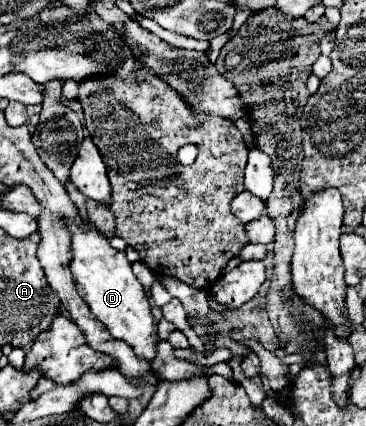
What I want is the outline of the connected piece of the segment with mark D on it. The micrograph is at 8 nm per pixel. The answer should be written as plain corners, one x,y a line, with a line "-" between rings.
63,221
69,237
71,237
71,263
69,269
73,273
77,291
91,307
93,315
109,329
115,339
121,339
133,347
137,357
145,357
151,361
155,357
157,343
157,327
153,325
151,305
147,295
143,293
141,283
131,271
131,263
127,261
123,251
117,251
109,245
109,241
93,227
91,221

